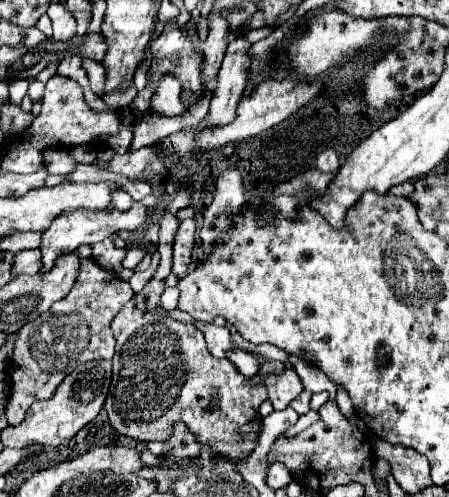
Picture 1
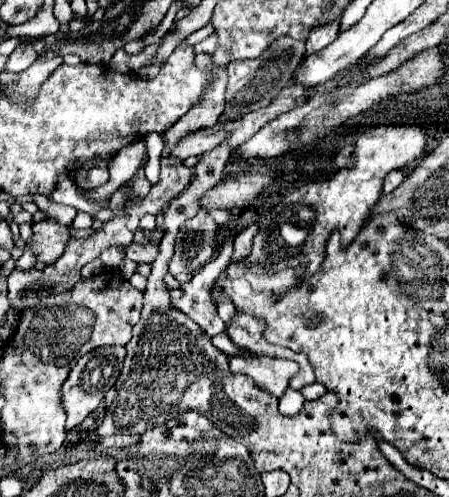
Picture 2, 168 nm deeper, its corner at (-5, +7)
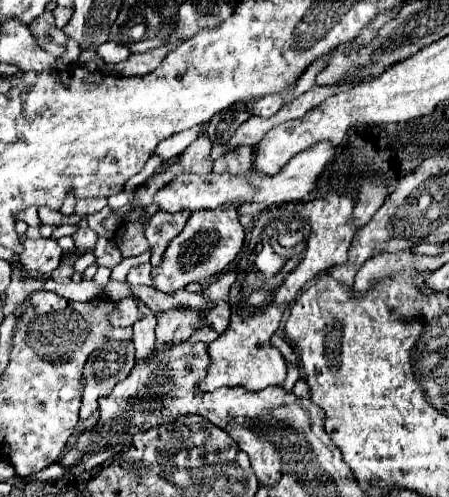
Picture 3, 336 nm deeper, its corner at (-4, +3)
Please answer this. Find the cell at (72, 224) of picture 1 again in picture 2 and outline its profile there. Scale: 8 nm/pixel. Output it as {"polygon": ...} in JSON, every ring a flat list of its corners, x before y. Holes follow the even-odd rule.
{"polygon":[[47,218,33,224,31,246,37,258,49,264,51,260,57,260,65,252,69,238,71,238,71,226,63,226,55,218]]}

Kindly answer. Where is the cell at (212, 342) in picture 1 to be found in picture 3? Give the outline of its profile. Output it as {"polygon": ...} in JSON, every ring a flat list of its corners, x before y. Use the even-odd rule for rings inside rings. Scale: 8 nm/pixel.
{"polygon":[[168,310,158,314,158,326,156,326,156,352,164,350,164,346,176,346,186,342,198,324,204,324,200,320,200,310]]}

